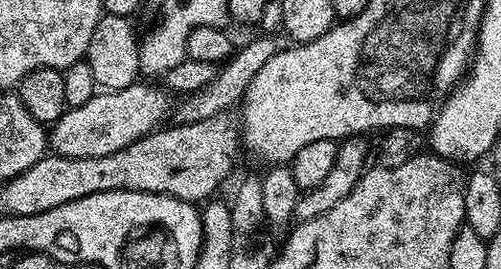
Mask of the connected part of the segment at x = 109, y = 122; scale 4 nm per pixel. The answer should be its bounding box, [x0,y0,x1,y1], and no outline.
[51,85,174,158]

